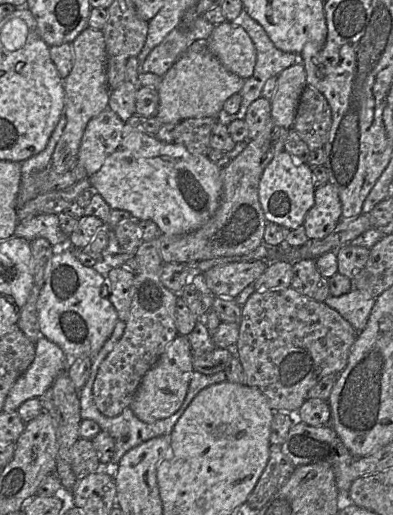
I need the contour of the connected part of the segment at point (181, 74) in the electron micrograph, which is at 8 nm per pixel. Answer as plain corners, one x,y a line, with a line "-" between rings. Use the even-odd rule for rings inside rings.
209,50
186,51
162,77
157,87
159,107
156,117
162,124
179,123
189,118
217,118
226,100
239,93
244,83
244,79
227,71

